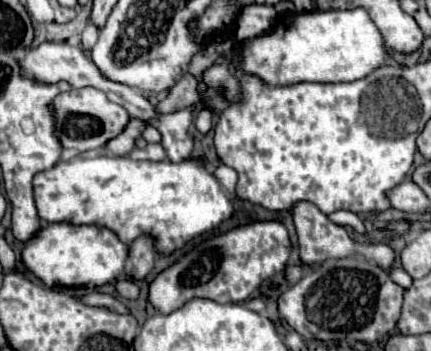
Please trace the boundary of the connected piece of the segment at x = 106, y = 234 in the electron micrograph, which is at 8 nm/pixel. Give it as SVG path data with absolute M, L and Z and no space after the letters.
M52 222L40 228L22 250L26 270L42 280L48 288L98 288L116 280L122 274L128 246L122 244L114 232L98 226L74 226L66 222Z

